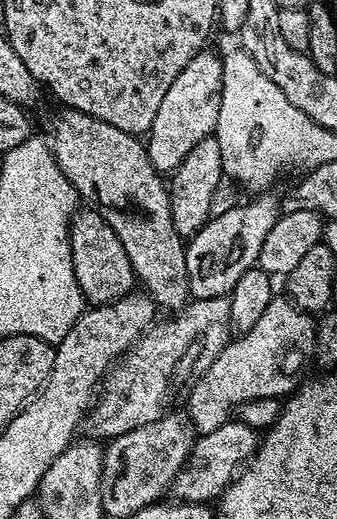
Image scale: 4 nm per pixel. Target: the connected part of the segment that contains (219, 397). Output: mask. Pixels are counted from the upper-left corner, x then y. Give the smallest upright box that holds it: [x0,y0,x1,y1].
[188,297,315,435]

